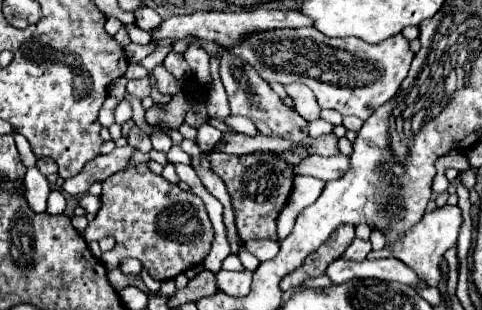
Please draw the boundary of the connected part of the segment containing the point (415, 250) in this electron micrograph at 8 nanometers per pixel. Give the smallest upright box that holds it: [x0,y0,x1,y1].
[368,205,462,287]

